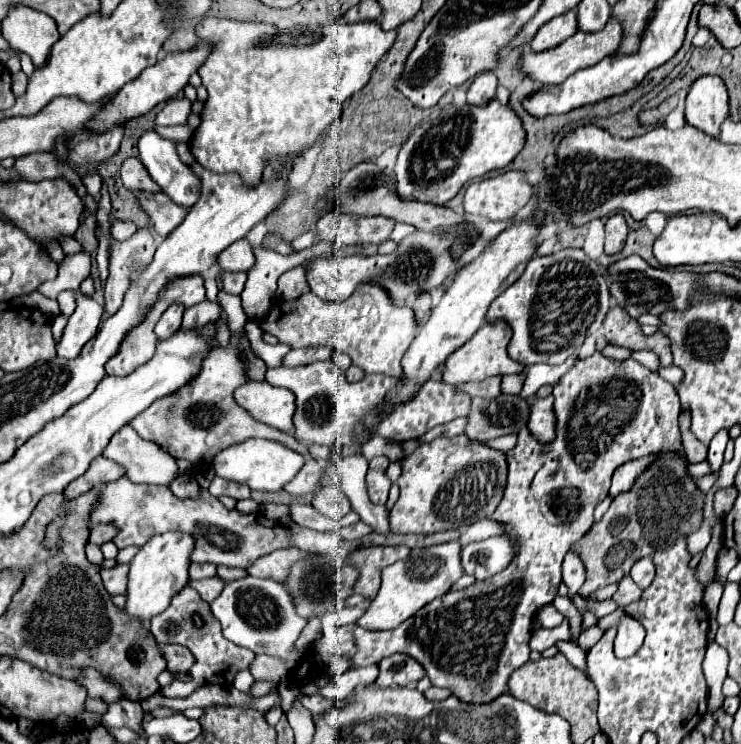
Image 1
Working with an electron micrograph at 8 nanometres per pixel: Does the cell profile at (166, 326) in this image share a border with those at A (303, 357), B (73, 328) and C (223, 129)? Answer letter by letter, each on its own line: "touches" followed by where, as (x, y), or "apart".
A: apart
B: apart
C: apart

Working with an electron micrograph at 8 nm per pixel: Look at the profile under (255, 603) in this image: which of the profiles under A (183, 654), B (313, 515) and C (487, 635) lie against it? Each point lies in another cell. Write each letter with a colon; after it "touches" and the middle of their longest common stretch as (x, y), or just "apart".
A: apart
B: apart
C: touches (296, 663)

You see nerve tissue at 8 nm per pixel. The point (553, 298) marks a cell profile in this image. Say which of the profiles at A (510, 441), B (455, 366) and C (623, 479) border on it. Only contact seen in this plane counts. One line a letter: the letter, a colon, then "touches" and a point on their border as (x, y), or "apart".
A: apart
B: touches (509, 340)
C: apart

